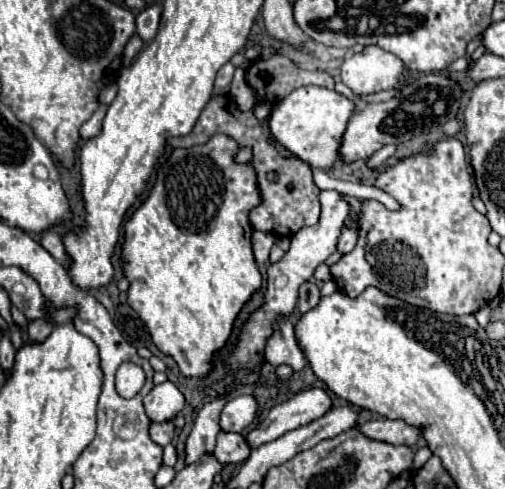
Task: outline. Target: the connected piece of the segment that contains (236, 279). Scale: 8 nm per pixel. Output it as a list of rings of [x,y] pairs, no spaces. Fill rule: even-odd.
[[[213,136],[205,146],[193,146],[193,148],[175,148],[159,166],[157,170],[157,182],[149,194],[149,198],[141,204],[141,208],[131,216],[131,220],[125,224],[125,244],[123,244],[123,260],[125,260],[125,276],[131,282],[129,292],[127,292],[127,302],[129,306],[139,314],[139,318],[147,324],[149,334],[155,342],[155,346],[163,352],[169,354],[181,374],[185,378],[207,378],[209,372],[213,370],[213,356],[217,350],[225,348],[231,332],[233,332],[233,324],[235,318],[239,316],[241,308],[251,300],[251,296],[261,288],[263,278],[261,272],[255,264],[253,252],[251,252],[251,234],[253,228],[249,224],[249,210],[253,206],[257,206],[259,202],[259,194],[257,194],[257,182],[255,182],[255,174],[253,168],[249,164],[235,164],[233,156],[237,152],[237,142],[233,142],[227,136]]]

